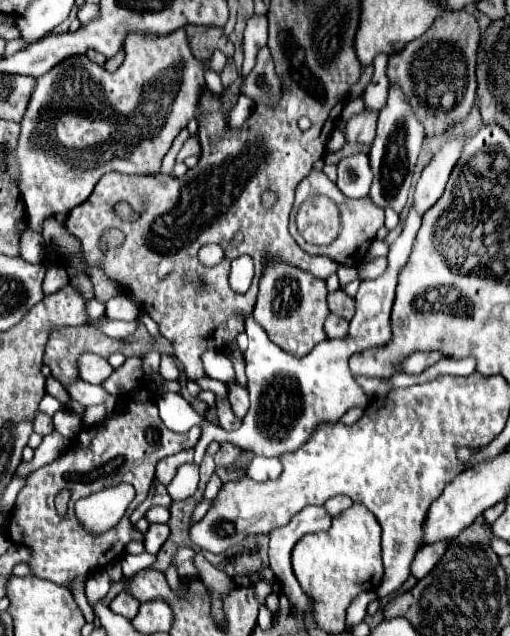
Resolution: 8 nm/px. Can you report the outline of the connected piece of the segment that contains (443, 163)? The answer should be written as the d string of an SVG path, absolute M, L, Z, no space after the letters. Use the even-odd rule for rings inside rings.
M461 139L445 141L441 149L435 153L435 157L431 159L431 163L423 169L413 195L413 207L419 215L425 215L427 209L431 209L443 195L449 173L459 159L461 147L463 147Z

